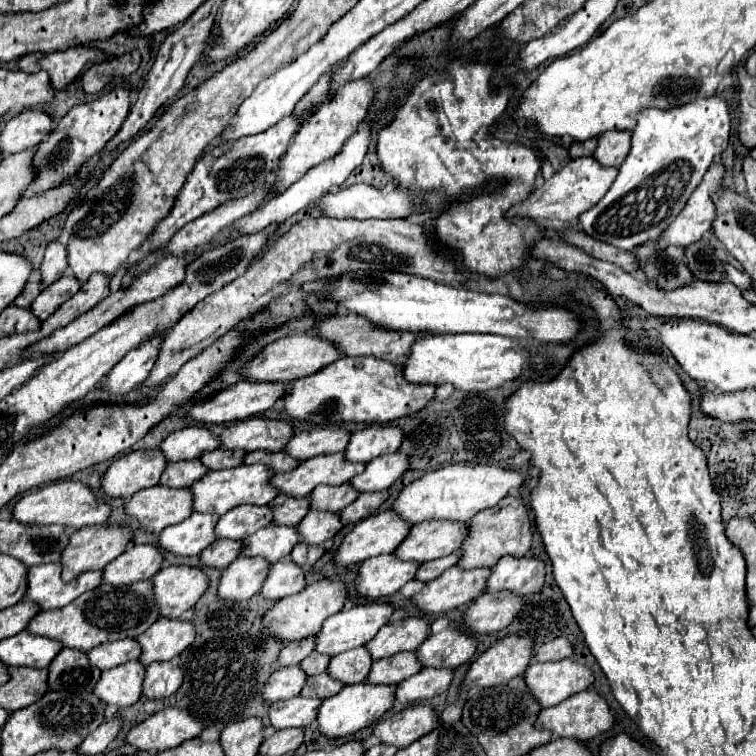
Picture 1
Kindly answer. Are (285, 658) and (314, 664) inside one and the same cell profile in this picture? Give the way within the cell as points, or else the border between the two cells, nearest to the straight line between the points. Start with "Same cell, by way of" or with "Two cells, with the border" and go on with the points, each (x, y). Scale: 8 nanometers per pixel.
Two cells, with the border (299, 665), (300, 662), (304, 660), (304, 658), (307, 658), (313, 651)

